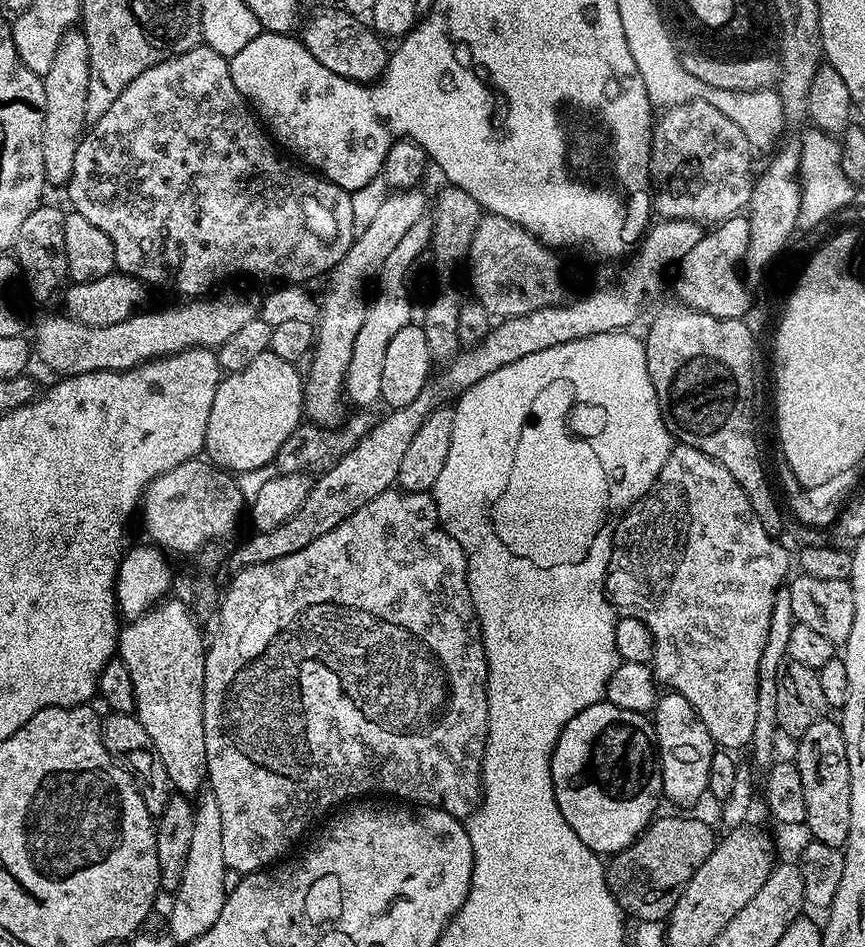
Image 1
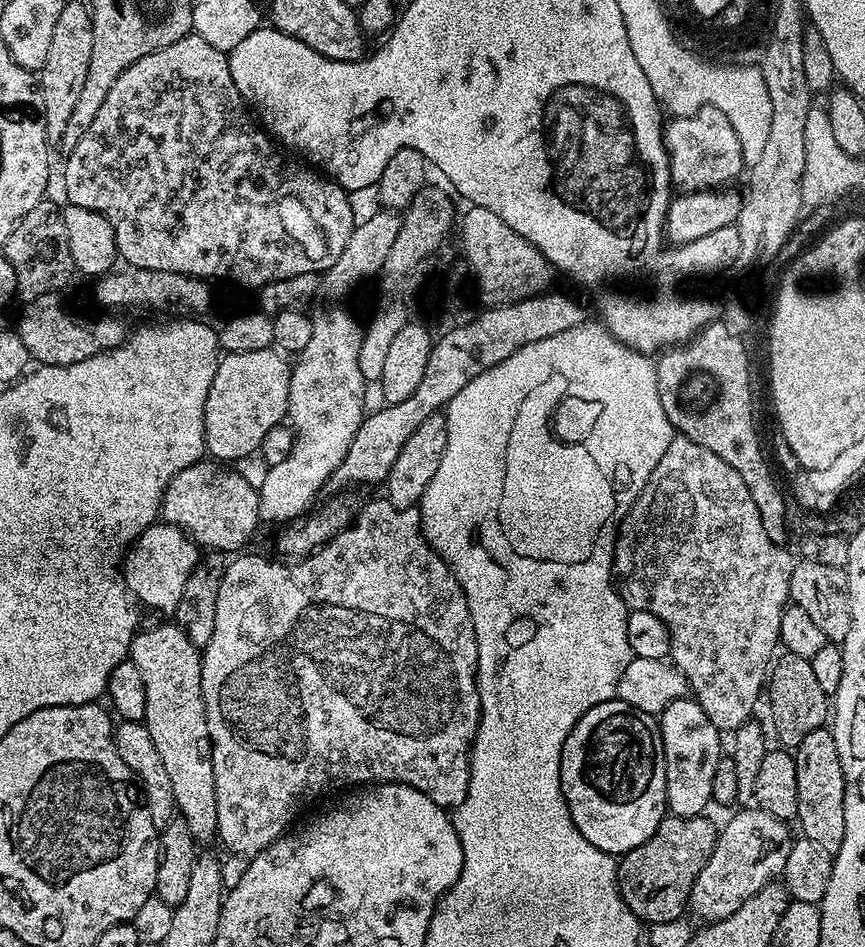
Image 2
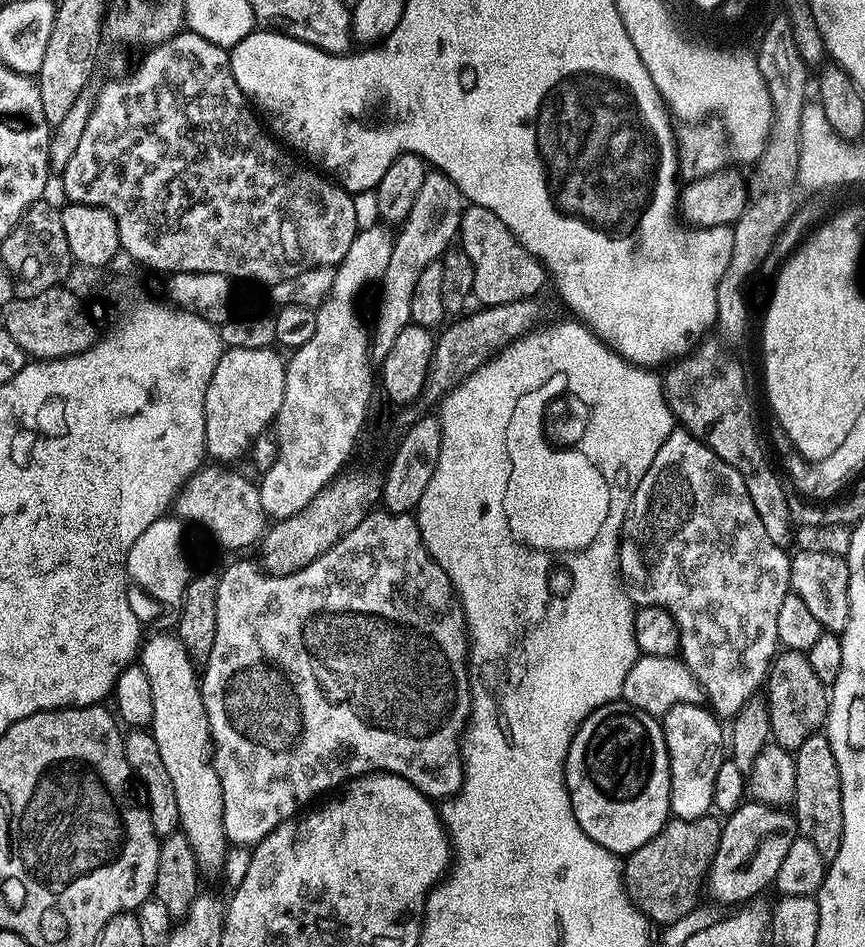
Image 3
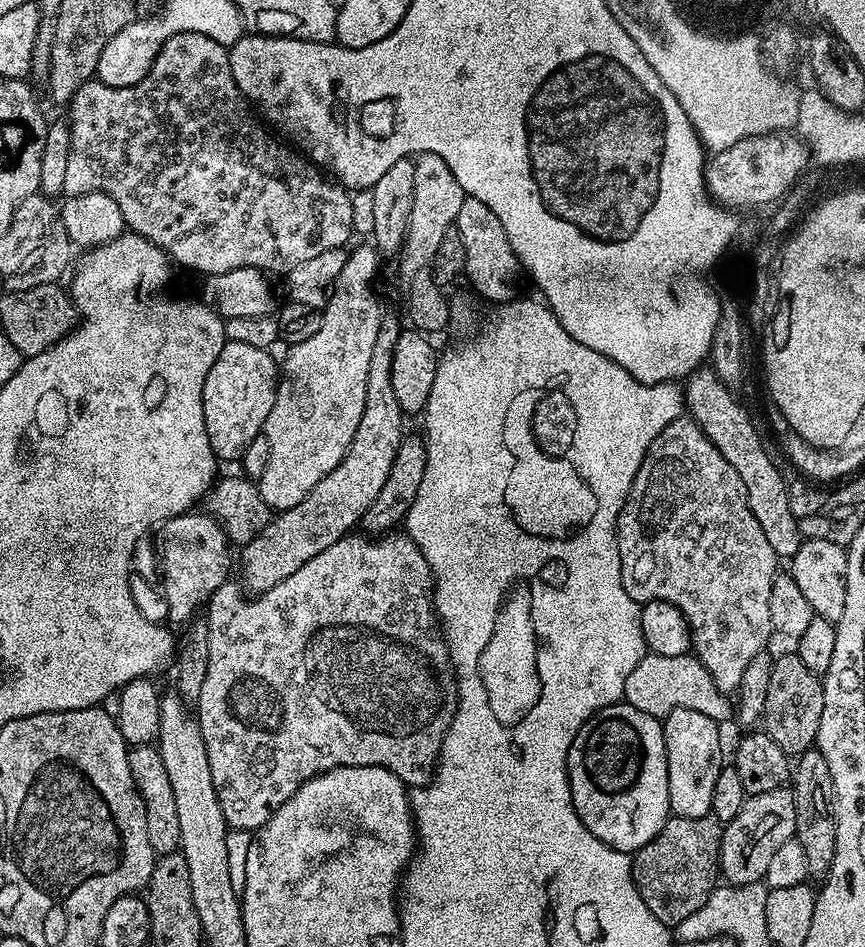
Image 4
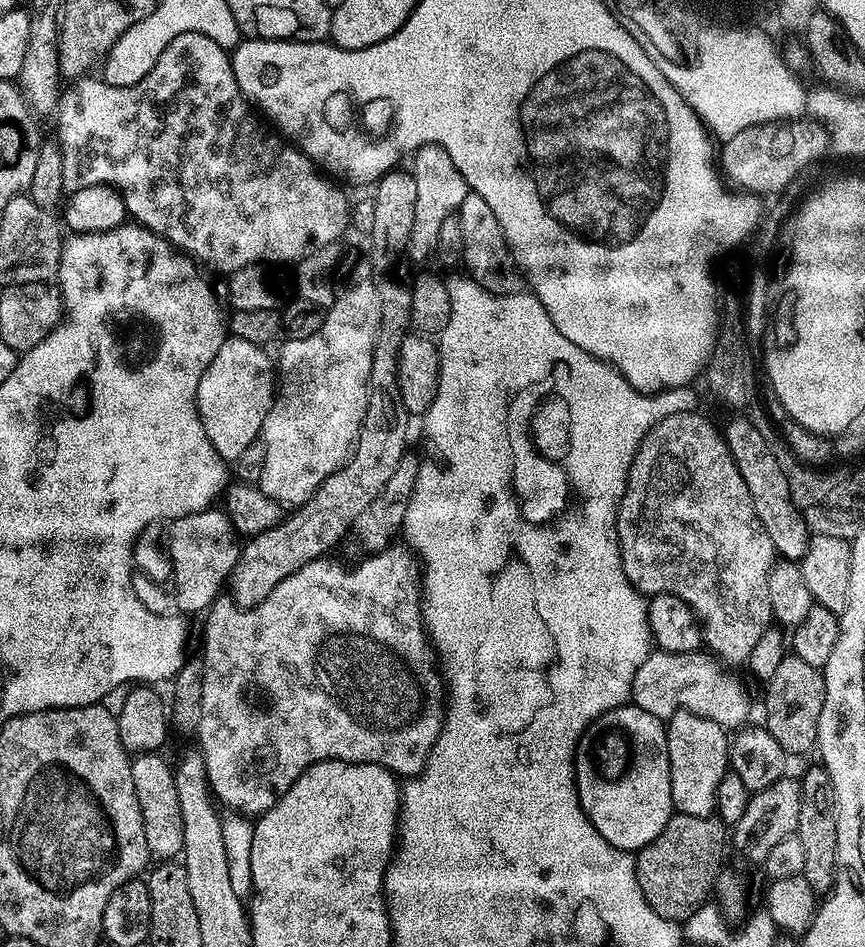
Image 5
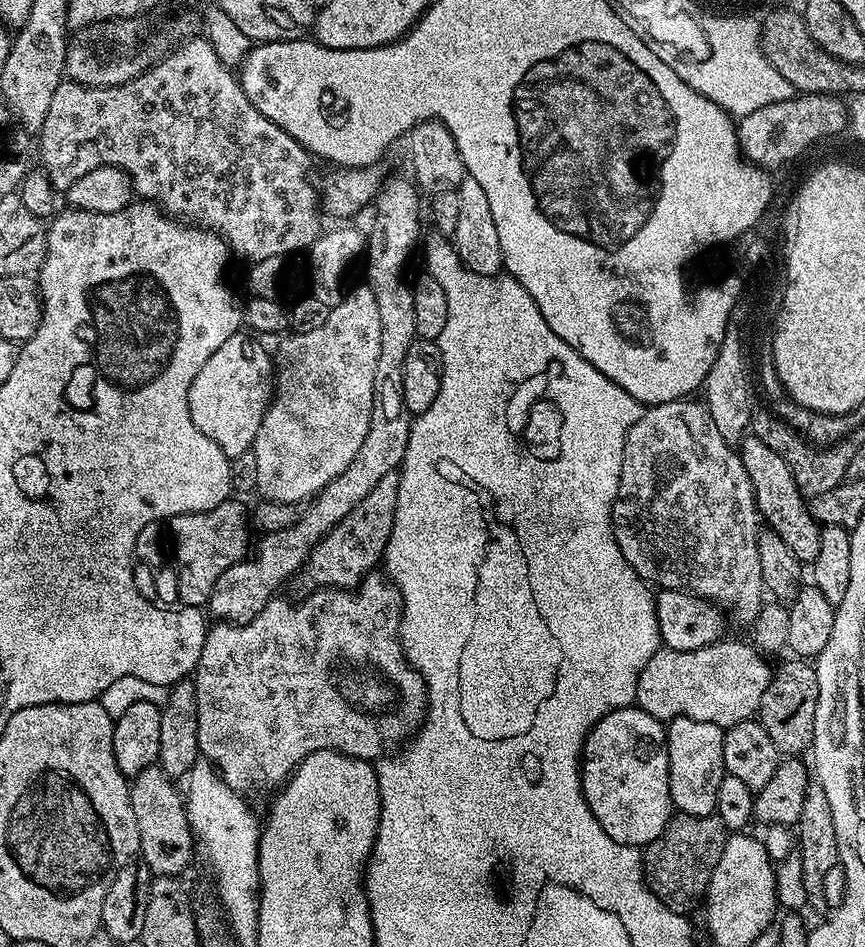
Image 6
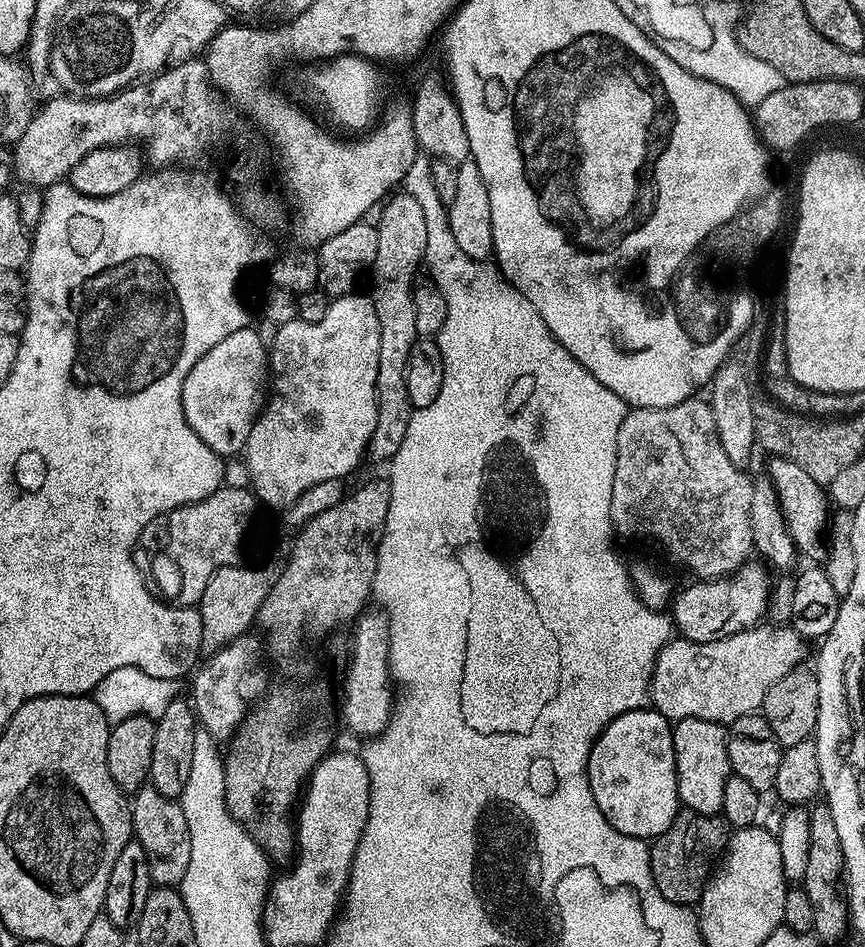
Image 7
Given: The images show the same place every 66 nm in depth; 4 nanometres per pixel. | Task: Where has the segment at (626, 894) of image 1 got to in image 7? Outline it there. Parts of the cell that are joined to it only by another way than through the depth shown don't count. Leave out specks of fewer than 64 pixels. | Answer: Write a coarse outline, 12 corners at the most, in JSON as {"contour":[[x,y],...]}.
{"contour":[[677,812],[651,841],[662,898],[695,905],[728,846],[723,815]]}

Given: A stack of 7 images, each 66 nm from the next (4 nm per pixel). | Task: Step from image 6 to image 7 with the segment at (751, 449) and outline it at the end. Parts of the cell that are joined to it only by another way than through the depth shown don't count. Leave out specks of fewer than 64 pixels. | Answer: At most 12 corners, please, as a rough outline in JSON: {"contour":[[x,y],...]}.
{"contour":[[768,460],[788,535],[801,557],[828,554],[830,500],[802,466]]}

